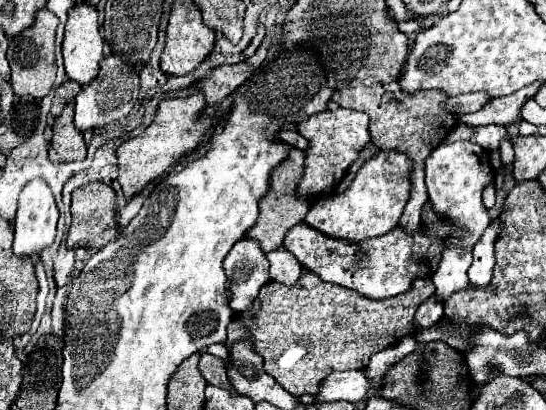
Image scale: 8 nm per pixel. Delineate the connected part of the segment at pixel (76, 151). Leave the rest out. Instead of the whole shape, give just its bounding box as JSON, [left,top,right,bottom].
[49,103,87,163]

